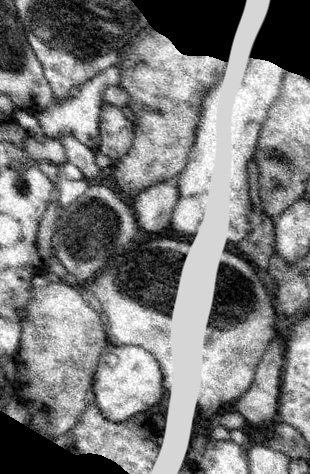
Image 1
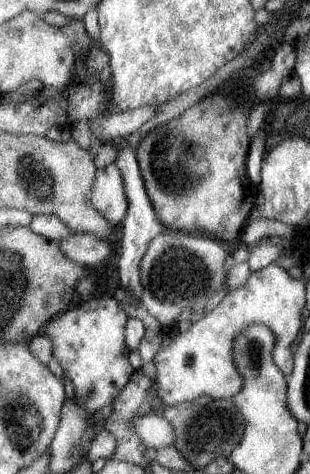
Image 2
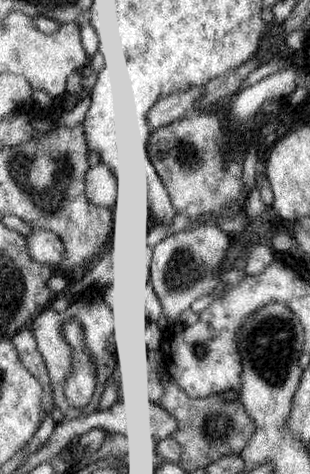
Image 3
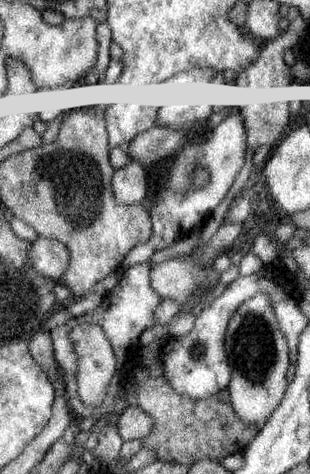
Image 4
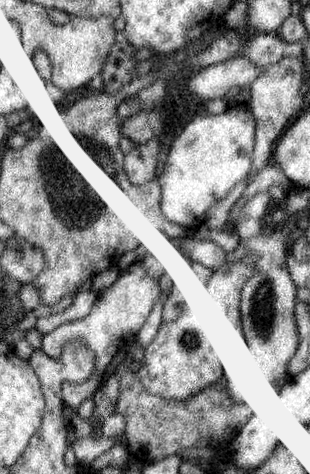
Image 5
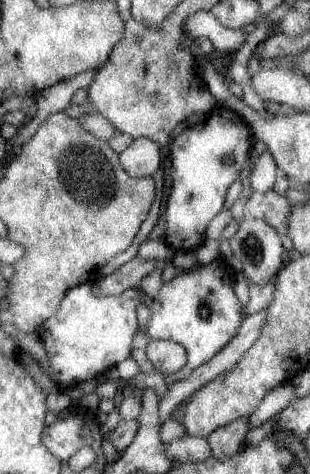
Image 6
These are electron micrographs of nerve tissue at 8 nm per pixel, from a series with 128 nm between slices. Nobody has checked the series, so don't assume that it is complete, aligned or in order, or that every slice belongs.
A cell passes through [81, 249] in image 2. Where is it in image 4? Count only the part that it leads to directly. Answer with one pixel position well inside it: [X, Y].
[51, 258]

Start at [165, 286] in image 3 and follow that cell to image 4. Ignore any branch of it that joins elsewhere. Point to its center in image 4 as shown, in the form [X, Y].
[177, 280]

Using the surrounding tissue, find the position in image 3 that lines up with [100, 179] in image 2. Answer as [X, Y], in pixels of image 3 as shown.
[85, 179]

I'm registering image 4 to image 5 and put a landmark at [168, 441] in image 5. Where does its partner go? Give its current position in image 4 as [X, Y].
[187, 434]

